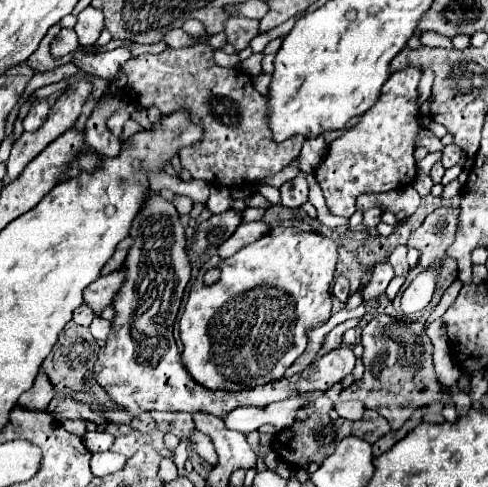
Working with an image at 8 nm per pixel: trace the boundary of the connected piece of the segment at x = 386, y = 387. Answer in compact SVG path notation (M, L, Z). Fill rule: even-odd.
M378 315L362 329L362 345L366 371L344 395L352 395L360 399L366 409L378 411L388 419L392 431L398 431L416 409L440 401L442 385L434 373L432 343L424 331L424 321L402 323L390 315Z

